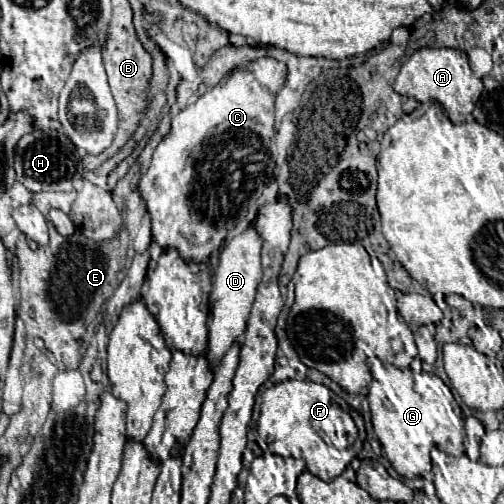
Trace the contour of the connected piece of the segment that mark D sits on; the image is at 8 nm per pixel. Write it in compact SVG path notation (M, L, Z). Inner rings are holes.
M250 223L242 233L234 235L220 253L220 265L214 271L212 293L210 293L210 315L208 315L208 361L212 367L224 357L234 341L246 331L246 321L254 303L256 289L262 281L262 265L260 265L260 249L262 237L256 233L254 223Z

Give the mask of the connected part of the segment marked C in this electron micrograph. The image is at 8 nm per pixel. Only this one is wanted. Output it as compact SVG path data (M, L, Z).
M260 57L248 65L234 69L212 91L206 91L198 101L172 117L170 133L158 143L146 175L140 179L140 195L152 215L152 237L162 247L176 247L184 259L208 261L210 253L222 245L248 207L254 205L272 173L276 143L274 143L274 99L286 81L286 65Z

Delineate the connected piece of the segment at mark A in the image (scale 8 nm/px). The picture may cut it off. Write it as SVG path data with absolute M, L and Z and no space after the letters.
M422 47L418 49L400 69L396 81L394 81L394 91L406 97L412 97L420 103L426 101L438 101L442 103L442 107L446 109L446 115L450 117L450 121L454 125L466 120L474 105L480 99L482 93L482 81L472 73L470 63L468 63L468 55L460 49L452 49L452 47L440 47L440 49L432 49L432 47Z

